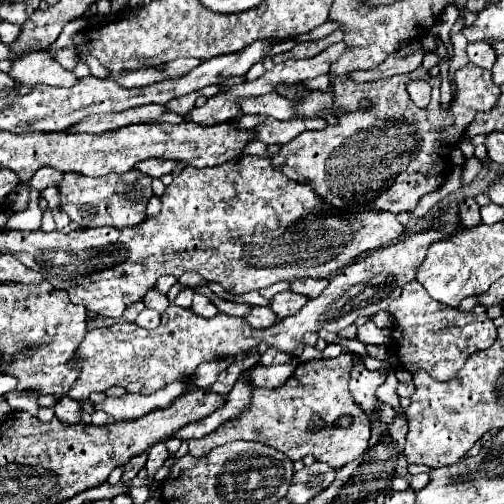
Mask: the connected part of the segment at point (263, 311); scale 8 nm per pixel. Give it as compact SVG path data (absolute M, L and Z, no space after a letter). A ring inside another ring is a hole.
M252 307L250 313L244 315L244 319L256 329L266 329L276 323L276 315L272 313L270 307Z

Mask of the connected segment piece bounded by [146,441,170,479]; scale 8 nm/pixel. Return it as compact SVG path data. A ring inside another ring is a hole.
M162 441L150 447L150 451L148 451L148 463L146 463L146 471L148 471L146 479L150 479L164 465L164 461L168 459L168 455L170 453L168 453L168 449L166 449L166 445Z

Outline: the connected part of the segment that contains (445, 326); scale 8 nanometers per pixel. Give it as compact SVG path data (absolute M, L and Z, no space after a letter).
M418 281L404 285L402 295L392 301L388 311L396 323L392 329L392 337L396 337L392 351L402 359L404 369L408 369L410 373L424 369L438 381L454 377L472 353L488 349L496 339L496 327L492 319L488 319L484 305L474 307L470 313L442 307L426 293L426 289Z

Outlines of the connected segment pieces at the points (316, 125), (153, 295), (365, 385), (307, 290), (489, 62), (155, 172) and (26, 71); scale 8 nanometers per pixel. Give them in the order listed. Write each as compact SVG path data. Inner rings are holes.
M304 117L304 119L290 119L290 121L278 121L278 119L266 119L254 129L254 139L262 143L276 143L286 145L290 143L298 133L308 129L324 129L326 121L320 117Z
M152 287L146 295L144 295L144 305L146 307L150 307L150 309L156 309L158 313L162 313L164 309L168 309L170 307L170 301L168 301L168 297L164 295L164 293L160 293L156 287Z
M358 361L352 369L352 377L350 377L350 391L356 399L356 403L368 411L374 413L376 405L380 405L380 401L376 399L376 389L384 383L386 375L384 373L370 373L362 361Z
M300 277L296 281L290 283L290 291L306 295L310 299L316 299L318 295L322 295L322 291L328 287L328 279L308 279L308 277Z
M484 41L470 43L468 49L466 49L466 53L468 53L470 63L474 63L474 65L478 65L478 67L482 67L482 69L492 69L492 65L494 65L494 61L496 61L494 49L492 49L488 43L484 43Z
M146 159L146 161L136 163L134 169L142 171L144 175L150 175L150 177L162 177L166 173L172 173L174 161L170 161L170 159Z
M46 51L42 53L26 53L12 61L12 69L8 71L18 85L32 87L38 83L46 83L52 87L72 87L78 79L60 67Z

